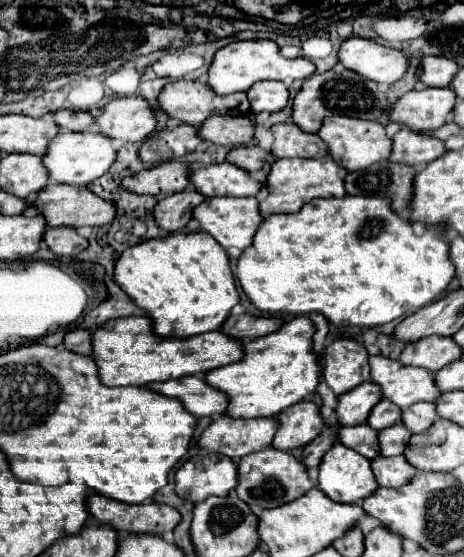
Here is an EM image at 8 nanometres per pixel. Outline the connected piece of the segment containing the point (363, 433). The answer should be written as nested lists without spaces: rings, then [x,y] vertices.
[[[369,424],[341,428],[339,442],[343,442],[347,448],[353,448],[355,452],[361,452],[369,460],[373,460],[373,456],[379,456],[379,438],[377,432],[369,428]]]

